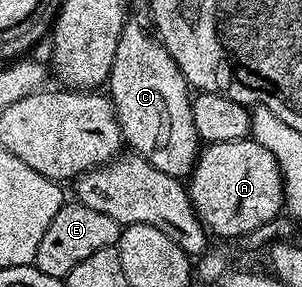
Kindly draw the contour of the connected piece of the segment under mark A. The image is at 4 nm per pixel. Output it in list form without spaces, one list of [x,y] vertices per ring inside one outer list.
[[[251,139],[205,144],[187,178],[186,188],[200,222],[213,238],[239,239],[250,231],[258,231],[258,227],[281,216],[280,208],[286,205],[284,177],[276,156]]]

